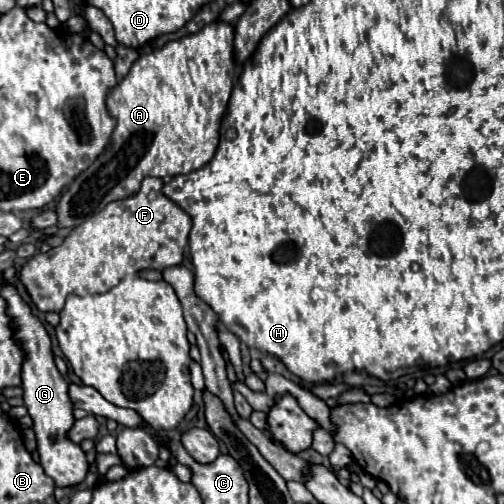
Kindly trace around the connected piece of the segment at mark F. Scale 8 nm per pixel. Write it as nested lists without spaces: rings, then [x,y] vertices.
[[[144,178],[136,194],[110,202],[76,226],[58,248],[28,260],[20,272],[20,280],[38,310],[60,312],[68,294],[100,294],[116,286],[124,276],[138,274],[144,268],[164,270],[182,264],[192,220],[178,204],[162,194],[162,184],[162,178]]]

